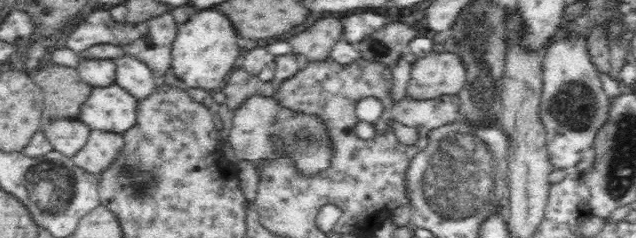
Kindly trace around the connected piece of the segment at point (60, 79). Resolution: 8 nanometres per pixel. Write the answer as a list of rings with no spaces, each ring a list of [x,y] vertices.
[[[50,65],[43,70],[31,72],[30,76],[43,91],[44,121],[78,118],[82,104],[85,104],[93,90],[78,75],[77,68]]]

